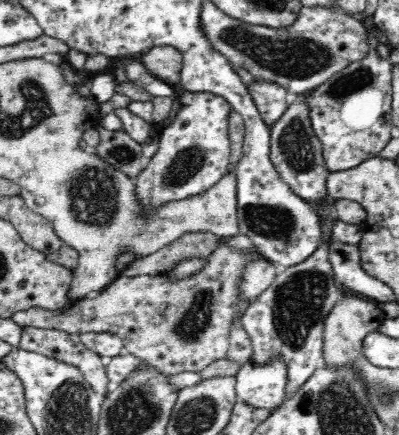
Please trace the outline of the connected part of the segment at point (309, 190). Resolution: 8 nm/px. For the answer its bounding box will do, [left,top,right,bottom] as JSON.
[270,93,330,203]

